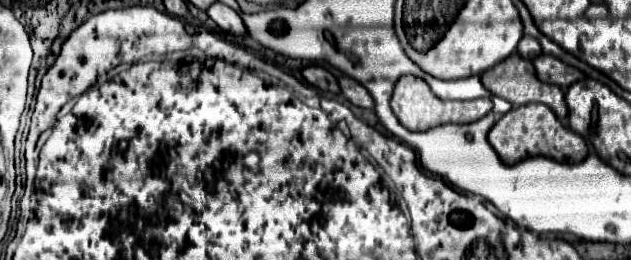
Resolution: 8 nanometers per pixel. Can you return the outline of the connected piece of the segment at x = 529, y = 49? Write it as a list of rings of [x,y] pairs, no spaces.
[[[523,36],[523,38],[519,40],[519,44],[517,44],[517,52],[519,52],[519,56],[523,56],[523,58],[527,58],[527,60],[533,60],[535,56],[541,54],[541,46],[539,46],[539,42],[537,42],[535,38]]]

